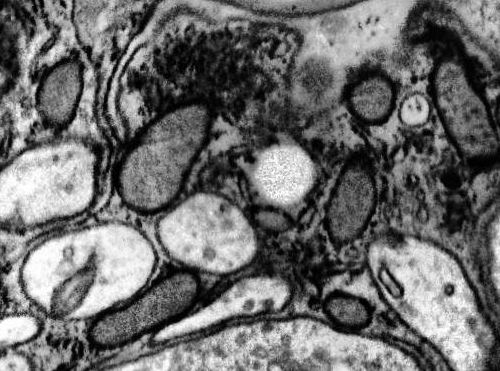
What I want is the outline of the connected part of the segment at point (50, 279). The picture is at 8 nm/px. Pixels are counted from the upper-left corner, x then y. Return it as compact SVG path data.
M99 222L93 226L85 226L69 232L51 232L41 244L37 244L25 264L23 264L23 288L27 296L41 306L47 314L53 312L55 292L77 272L93 266L93 282L83 294L81 302L63 314L63 318L79 320L79 318L99 318L109 312L117 304L131 302L149 282L157 256L151 242L145 238L141 230L123 222Z

